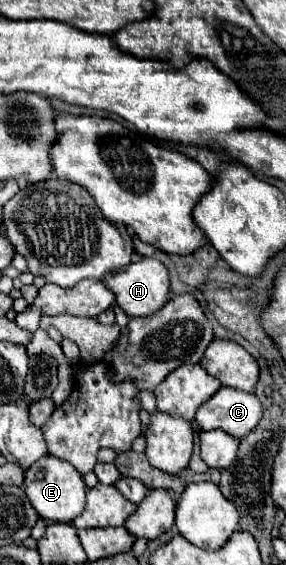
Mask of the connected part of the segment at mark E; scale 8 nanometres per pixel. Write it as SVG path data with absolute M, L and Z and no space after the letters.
M51 454L37 460L25 472L23 490L29 498L29 502L33 504L33 508L37 510L37 514L43 520L49 520L49 522L71 522L85 508L85 490L87 488L85 488L85 482L81 478L81 474L69 462L59 460Z

